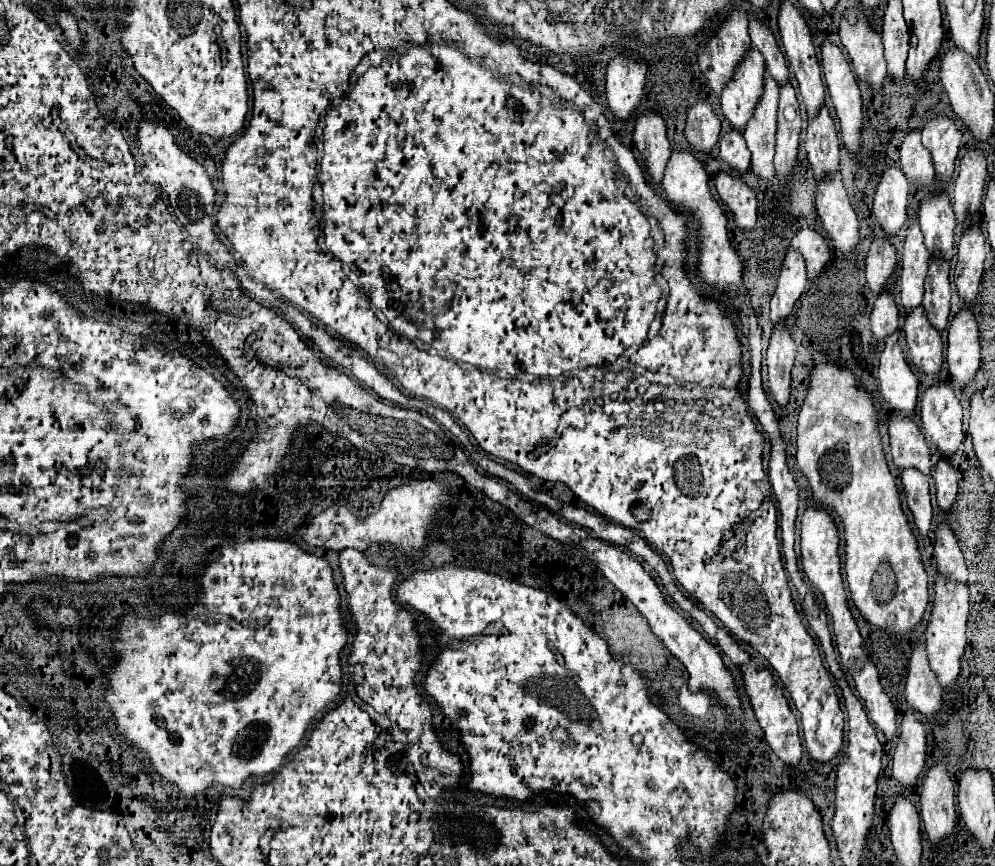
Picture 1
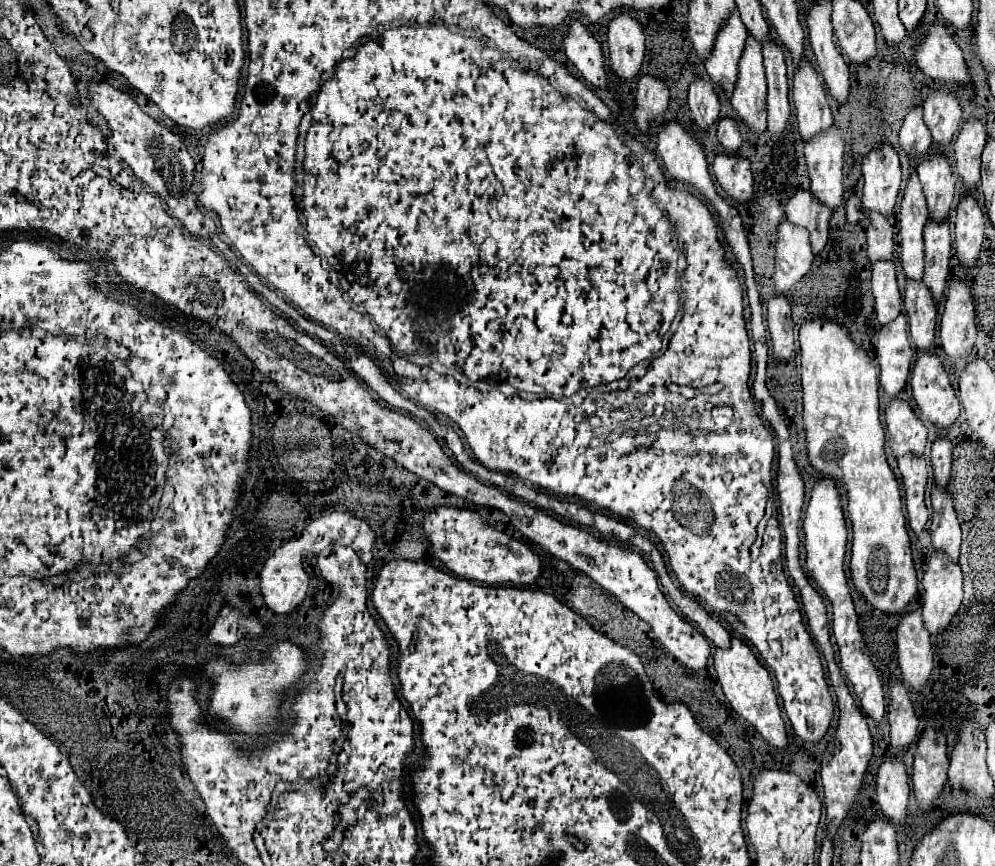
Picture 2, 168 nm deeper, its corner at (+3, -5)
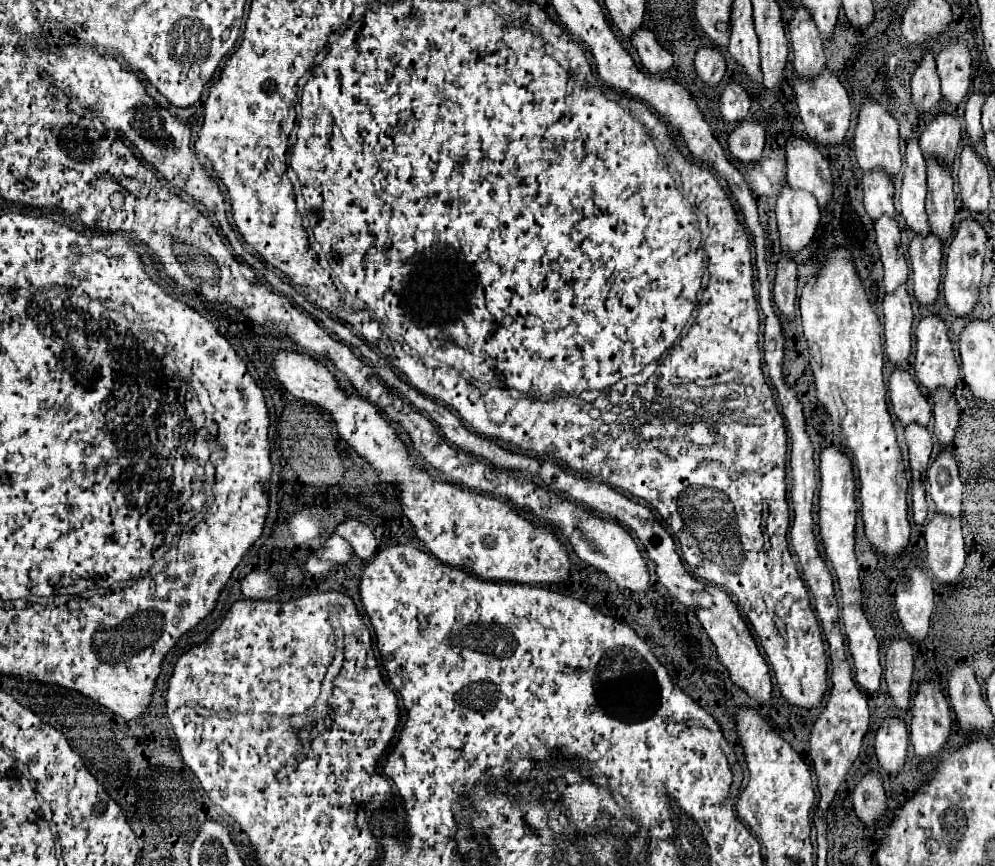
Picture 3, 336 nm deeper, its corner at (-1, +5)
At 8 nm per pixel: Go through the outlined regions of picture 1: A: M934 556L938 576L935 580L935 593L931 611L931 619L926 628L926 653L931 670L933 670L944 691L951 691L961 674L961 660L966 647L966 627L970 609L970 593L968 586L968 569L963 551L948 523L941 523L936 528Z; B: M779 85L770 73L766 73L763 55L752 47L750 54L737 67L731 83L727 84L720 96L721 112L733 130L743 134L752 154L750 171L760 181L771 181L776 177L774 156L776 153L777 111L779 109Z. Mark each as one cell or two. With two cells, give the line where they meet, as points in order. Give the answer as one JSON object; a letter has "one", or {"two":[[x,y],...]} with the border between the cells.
{"A":{"two":[[938,575],[952,579],[965,583]]},"B":{"two":[[766,73],[763,81],[762,95],[757,100],[753,114],[747,121],[742,133]]}}

